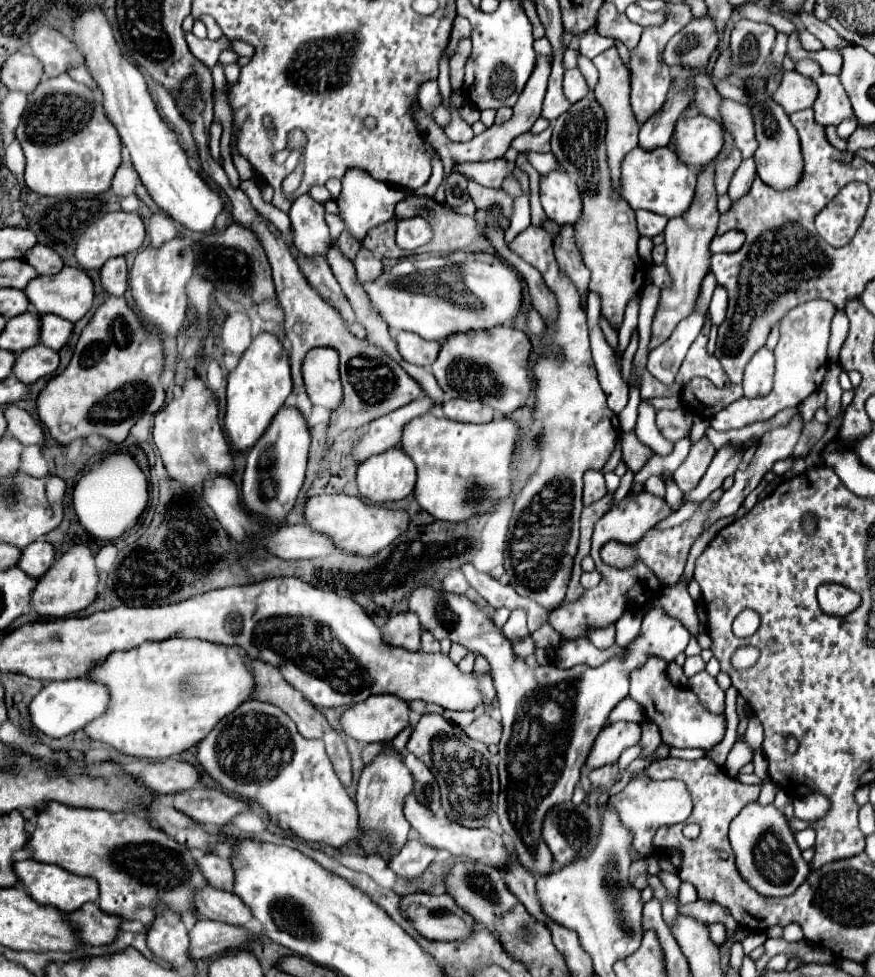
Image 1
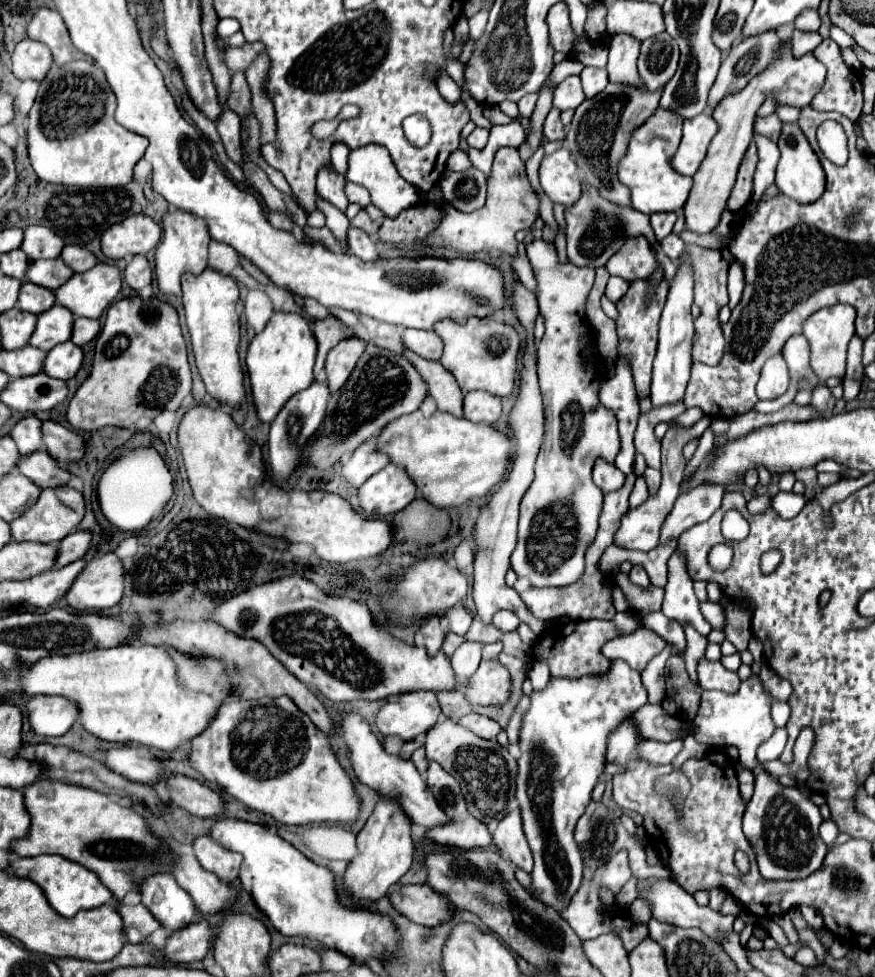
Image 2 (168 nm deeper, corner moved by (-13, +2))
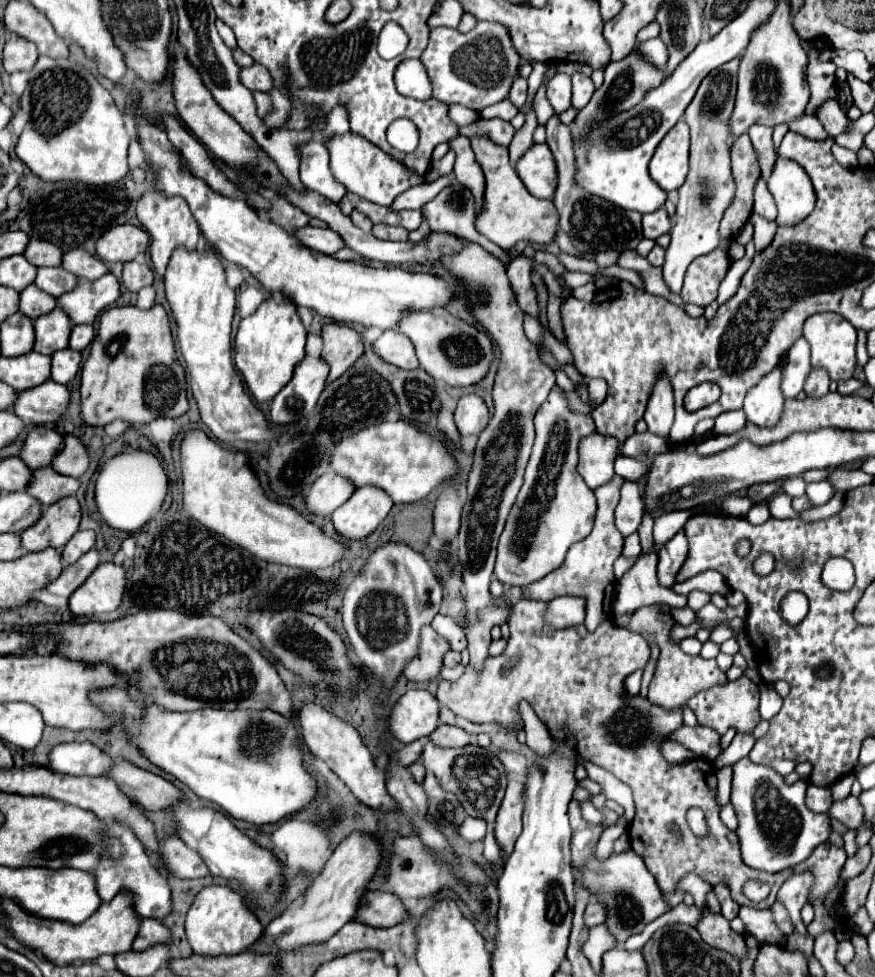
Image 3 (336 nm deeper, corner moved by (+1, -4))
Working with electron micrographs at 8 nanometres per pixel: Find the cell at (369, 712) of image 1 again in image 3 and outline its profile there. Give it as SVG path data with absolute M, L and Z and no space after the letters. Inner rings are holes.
M424 689L408 691L392 709L390 731L402 743L428 737L438 727L438 699Z

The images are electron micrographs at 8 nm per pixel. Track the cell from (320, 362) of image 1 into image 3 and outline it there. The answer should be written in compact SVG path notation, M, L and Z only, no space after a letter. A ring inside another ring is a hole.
M336 323L324 325L322 341L324 341L322 357L330 365L328 383L346 373L364 353L364 343L360 333L346 325L336 325Z

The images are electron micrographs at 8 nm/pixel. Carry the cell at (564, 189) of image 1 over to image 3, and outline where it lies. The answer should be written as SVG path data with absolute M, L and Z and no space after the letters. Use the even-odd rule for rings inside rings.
M534 143L516 163L518 177L526 189L540 197L552 199L556 191L556 165L546 143Z

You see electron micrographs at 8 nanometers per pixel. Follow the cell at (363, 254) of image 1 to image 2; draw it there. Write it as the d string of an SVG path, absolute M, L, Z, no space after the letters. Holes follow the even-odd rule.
M354 227L348 229L348 245L350 245L350 253L364 261L376 261L380 257L374 239L360 229L354 229Z

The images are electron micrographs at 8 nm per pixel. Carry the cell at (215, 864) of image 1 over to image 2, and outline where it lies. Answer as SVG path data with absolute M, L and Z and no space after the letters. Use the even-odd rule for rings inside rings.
M198 837L194 841L194 855L200 861L200 865L206 871L212 871L218 879L226 883L238 879L242 855L236 855L234 851L220 847L220 843L216 843L212 837Z

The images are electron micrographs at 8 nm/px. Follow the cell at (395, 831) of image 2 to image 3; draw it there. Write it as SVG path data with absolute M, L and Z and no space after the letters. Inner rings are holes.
M352 833L336 847L322 873L304 891L302 903L296 907L286 907L276 919L272 919L270 925L264 929L264 935L260 937L258 947L252 947L252 951L270 955L280 951L294 951L310 943L328 941L334 933L338 933L344 923L354 919L358 901L364 895L368 881L376 873L378 863L380 845L376 843L376 839L362 833Z

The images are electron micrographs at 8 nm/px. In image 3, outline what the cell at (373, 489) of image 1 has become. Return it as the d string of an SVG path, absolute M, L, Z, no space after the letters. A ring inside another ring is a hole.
M362 487L332 513L332 523L340 537L358 541L368 537L384 521L390 509L392 499L388 493L378 487Z

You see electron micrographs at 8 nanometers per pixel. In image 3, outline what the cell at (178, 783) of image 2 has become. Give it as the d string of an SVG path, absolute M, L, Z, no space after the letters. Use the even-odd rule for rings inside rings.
M126 759L114 761L106 777L114 779L118 789L122 789L126 797L130 797L134 803L142 805L148 811L160 811L184 799L182 791L176 789L170 781L156 773L140 769Z

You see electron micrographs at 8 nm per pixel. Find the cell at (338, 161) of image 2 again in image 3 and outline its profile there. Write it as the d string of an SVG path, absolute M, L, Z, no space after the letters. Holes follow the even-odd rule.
M338 105L336 109L332 109L332 115L328 117L328 129L326 131L346 133L348 129L350 129L350 125L348 125L348 109L344 105Z

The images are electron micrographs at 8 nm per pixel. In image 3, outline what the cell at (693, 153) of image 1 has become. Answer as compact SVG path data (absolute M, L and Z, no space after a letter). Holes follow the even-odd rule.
M678 121L678 125L674 125L656 147L648 171L650 177L667 193L682 187L686 179L688 149L690 149L690 135L688 125L684 121Z

